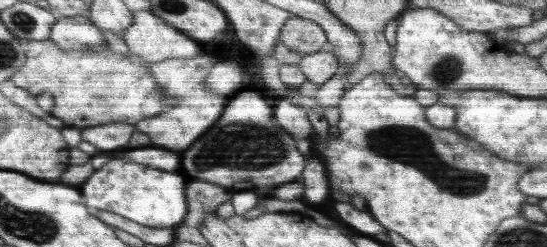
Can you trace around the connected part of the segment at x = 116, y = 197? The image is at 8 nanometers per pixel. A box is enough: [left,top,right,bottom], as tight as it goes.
[79,160,187,229]

